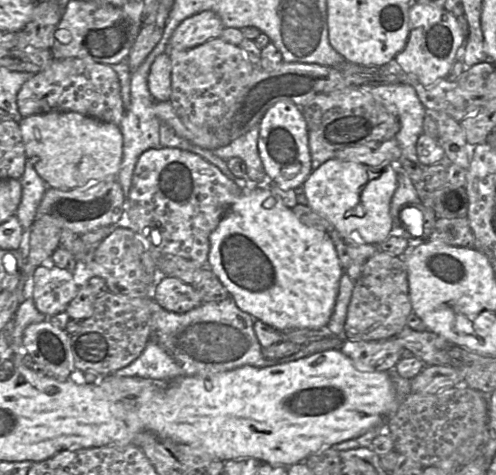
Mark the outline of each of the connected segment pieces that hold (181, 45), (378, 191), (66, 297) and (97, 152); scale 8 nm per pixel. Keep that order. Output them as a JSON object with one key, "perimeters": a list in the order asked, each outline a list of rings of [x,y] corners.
{"perimeters":[[[[203,11],[183,20],[173,32],[168,42],[168,50],[188,50],[219,38],[224,30],[220,17],[212,11]]],[[[333,158],[312,171],[303,187],[307,206],[329,221],[343,238],[378,245],[391,235],[394,225],[390,204],[397,189],[397,172],[392,164],[368,166]]],[[[43,264],[36,268],[33,275],[32,298],[42,314],[52,317],[67,309],[79,287],[78,276],[66,269]]],[[[49,112],[19,122],[28,162],[56,189],[75,189],[117,178],[123,157],[123,136],[116,124],[77,112]]]]}

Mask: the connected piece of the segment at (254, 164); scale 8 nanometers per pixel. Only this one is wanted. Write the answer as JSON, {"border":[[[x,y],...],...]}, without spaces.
{"border":[[[257,124],[227,146],[211,151],[225,161],[233,157],[242,159],[247,167],[247,177],[252,182],[265,183],[267,176],[258,150],[259,134],[260,124]]]}

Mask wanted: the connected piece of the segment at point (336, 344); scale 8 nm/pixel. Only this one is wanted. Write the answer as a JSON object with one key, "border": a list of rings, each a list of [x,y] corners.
{"border":[[[346,273],[341,277],[333,314],[324,327],[335,337],[302,344],[303,347],[299,351],[280,359],[264,357],[262,346],[254,332],[255,319],[240,310],[230,296],[219,303],[202,303],[183,314],[167,311],[152,299],[151,332],[145,349],[128,366],[110,375],[151,378],[156,383],[169,383],[187,376],[210,376],[245,365],[265,368],[296,361],[329,349],[340,349],[343,341],[347,340],[344,335],[344,324],[354,282]]]}

